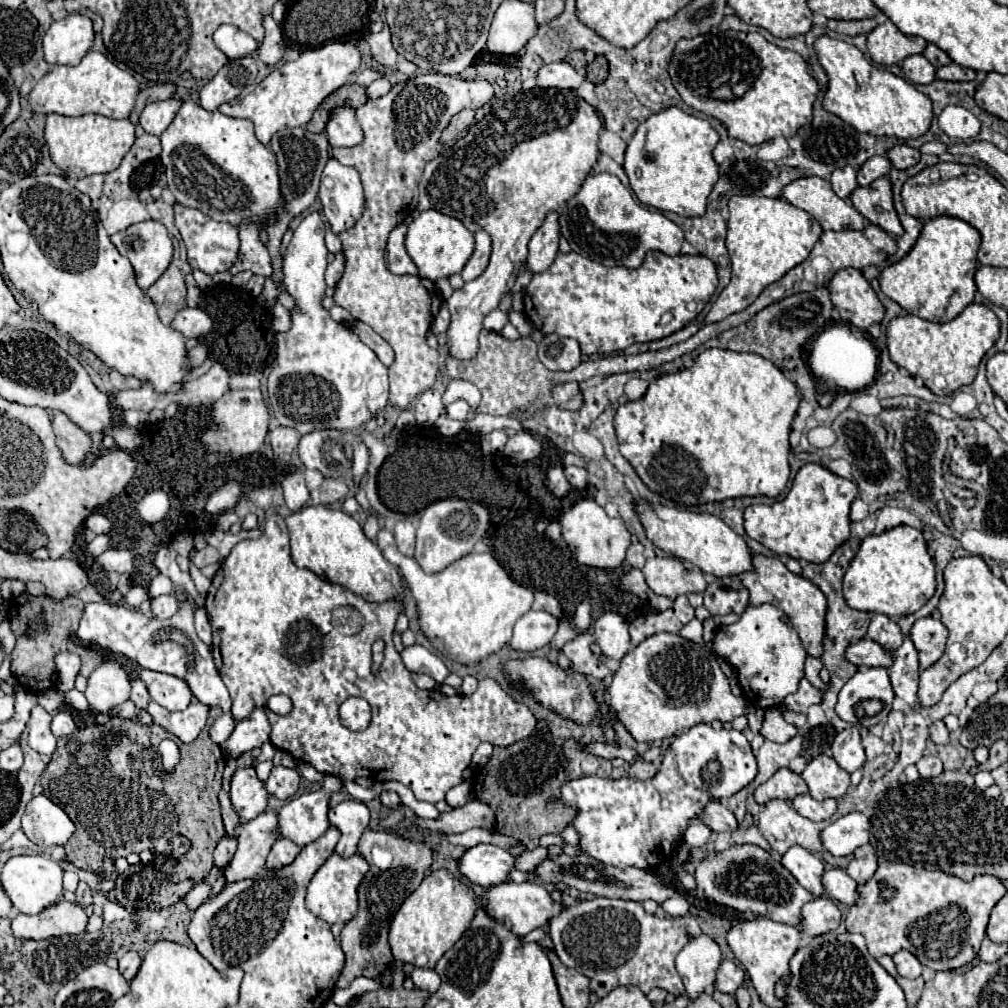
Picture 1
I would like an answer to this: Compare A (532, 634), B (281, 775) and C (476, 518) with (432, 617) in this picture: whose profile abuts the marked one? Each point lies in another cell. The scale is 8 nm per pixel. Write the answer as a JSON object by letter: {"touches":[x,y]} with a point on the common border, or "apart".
{"A":{"touches":[515,622]},"B":"apart","C":{"touches":[444,567]}}

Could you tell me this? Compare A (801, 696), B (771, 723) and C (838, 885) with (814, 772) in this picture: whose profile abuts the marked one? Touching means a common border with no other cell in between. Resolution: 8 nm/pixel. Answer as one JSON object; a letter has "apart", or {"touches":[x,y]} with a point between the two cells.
{"A":"apart","B":"apart","C":"apart"}

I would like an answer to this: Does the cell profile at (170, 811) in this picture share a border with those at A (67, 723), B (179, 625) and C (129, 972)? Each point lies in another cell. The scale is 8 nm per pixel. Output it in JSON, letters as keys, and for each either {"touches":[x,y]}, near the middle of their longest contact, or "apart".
{"A":{"touches":[68,734]},"B":{"touches":[213,723]},"C":"apart"}

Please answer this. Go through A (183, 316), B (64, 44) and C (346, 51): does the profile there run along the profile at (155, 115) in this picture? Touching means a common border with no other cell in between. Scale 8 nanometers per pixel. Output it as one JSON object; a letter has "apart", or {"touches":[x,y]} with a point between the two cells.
{"A":"apart","B":"apart","C":{"touches":[250,122]}}

